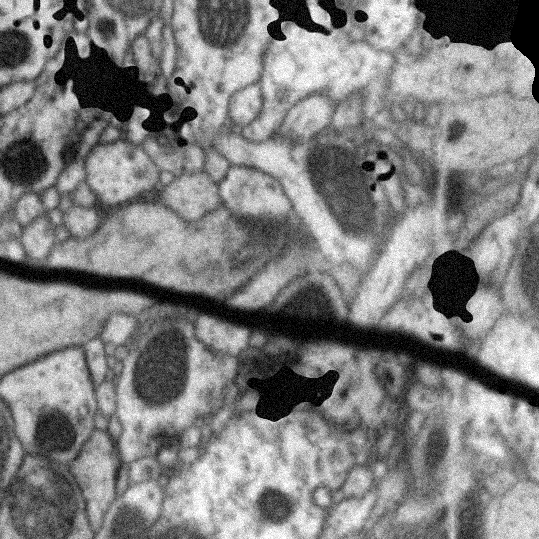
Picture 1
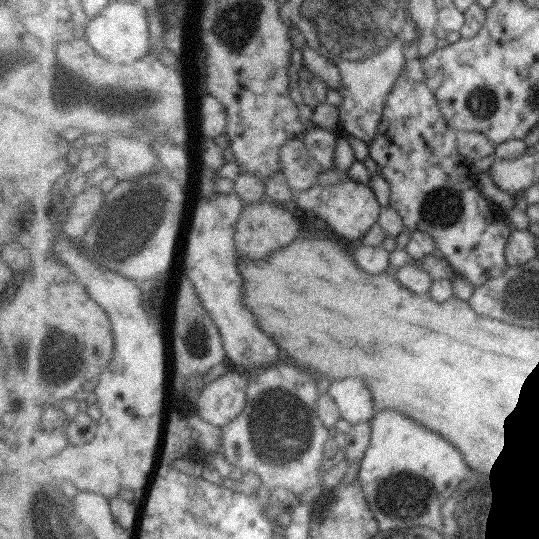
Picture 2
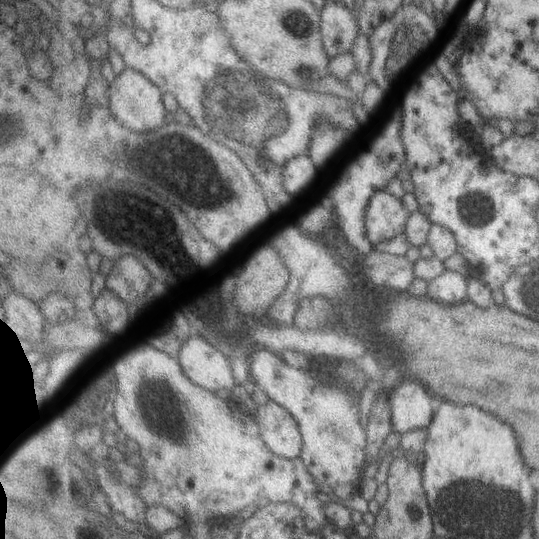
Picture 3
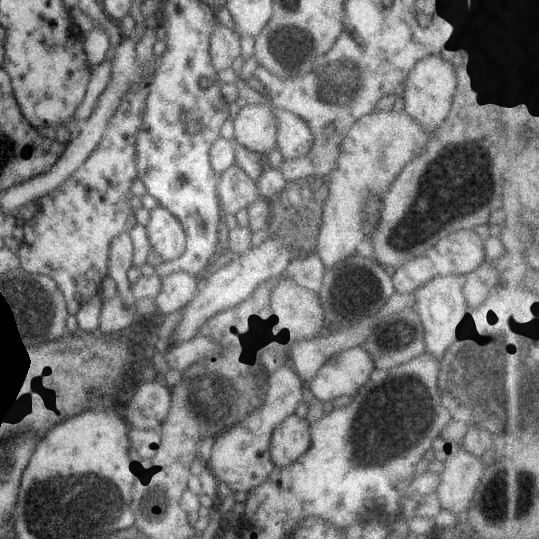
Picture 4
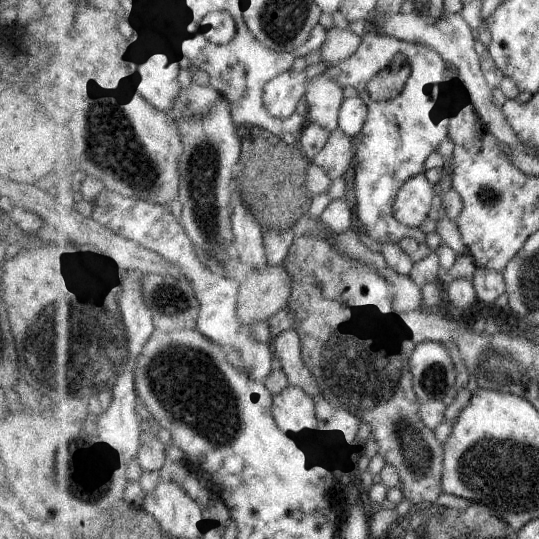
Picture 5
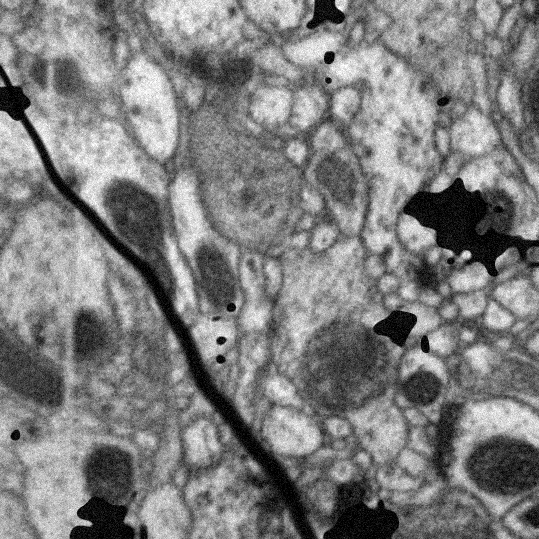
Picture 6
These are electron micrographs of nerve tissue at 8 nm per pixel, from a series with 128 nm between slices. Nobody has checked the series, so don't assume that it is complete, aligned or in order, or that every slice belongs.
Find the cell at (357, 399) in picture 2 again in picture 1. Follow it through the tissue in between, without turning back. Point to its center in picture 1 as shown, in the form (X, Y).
(116, 330)

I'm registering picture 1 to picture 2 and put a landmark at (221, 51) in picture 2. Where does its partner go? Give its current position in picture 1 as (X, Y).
(235, 37)

